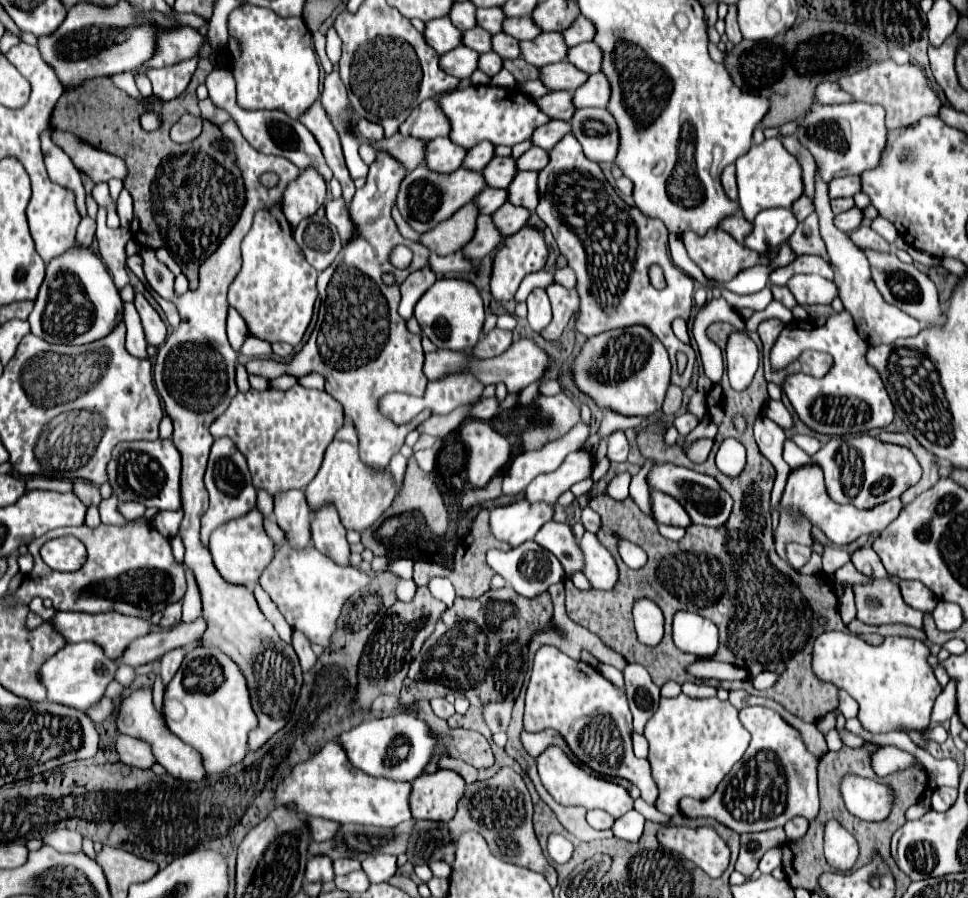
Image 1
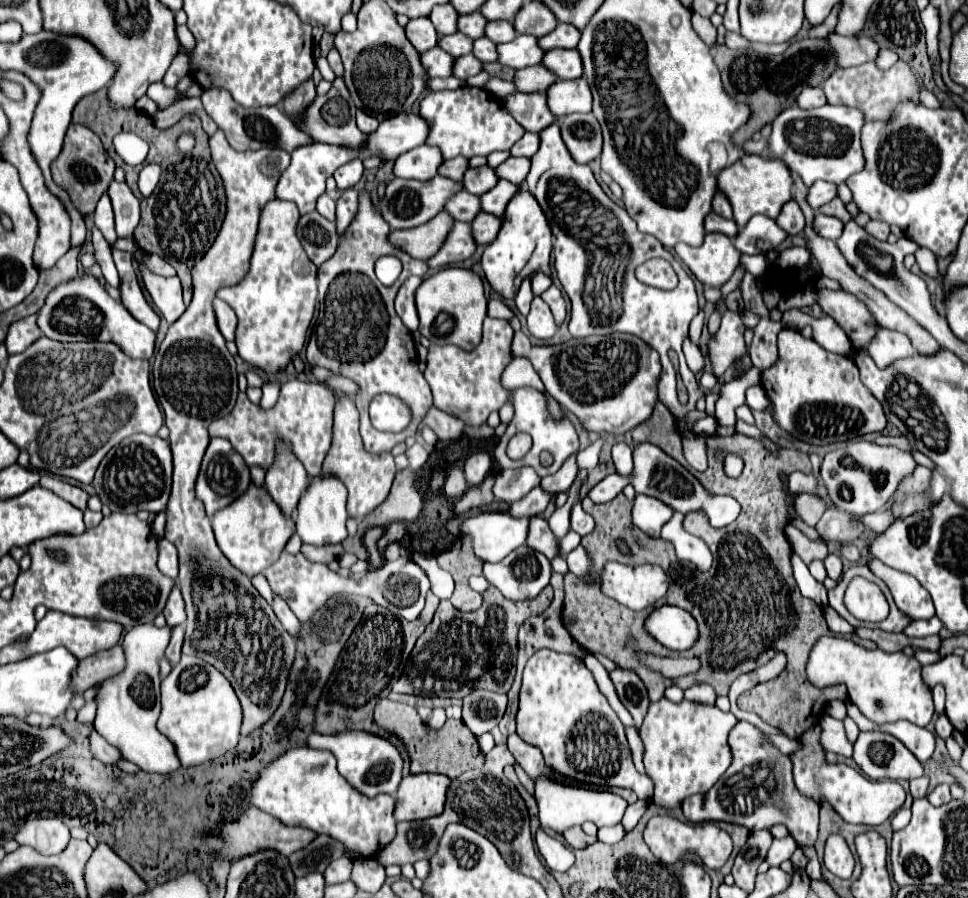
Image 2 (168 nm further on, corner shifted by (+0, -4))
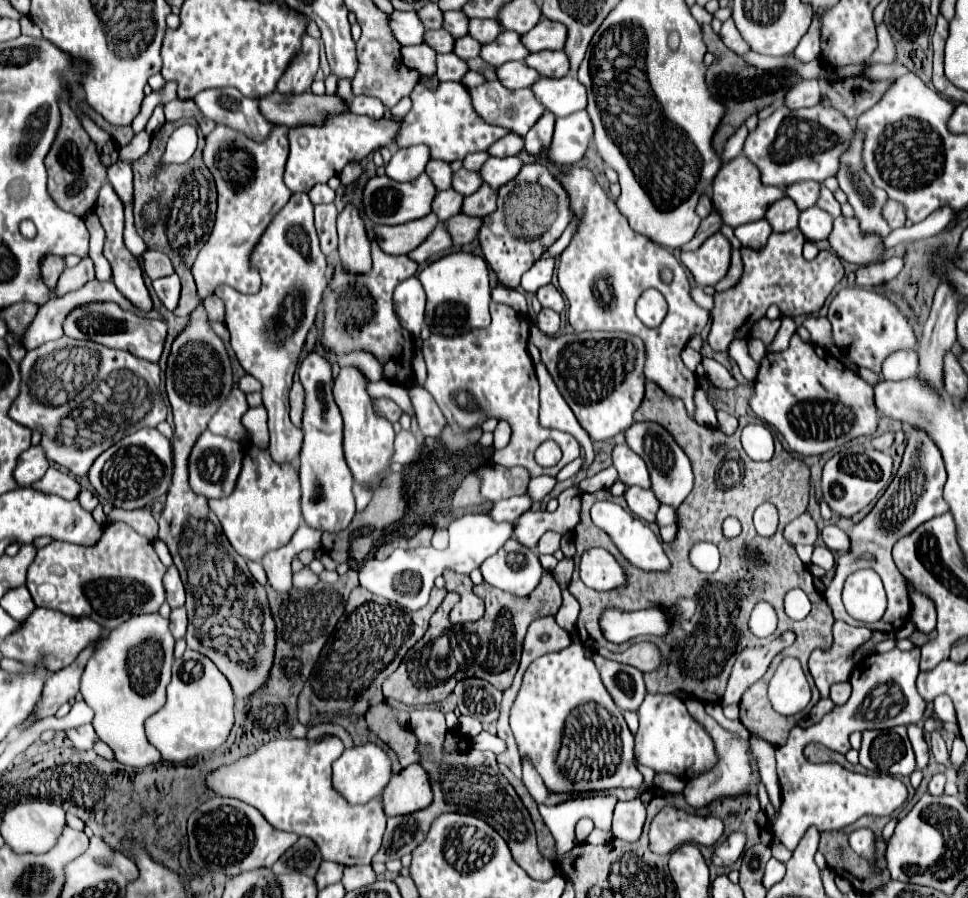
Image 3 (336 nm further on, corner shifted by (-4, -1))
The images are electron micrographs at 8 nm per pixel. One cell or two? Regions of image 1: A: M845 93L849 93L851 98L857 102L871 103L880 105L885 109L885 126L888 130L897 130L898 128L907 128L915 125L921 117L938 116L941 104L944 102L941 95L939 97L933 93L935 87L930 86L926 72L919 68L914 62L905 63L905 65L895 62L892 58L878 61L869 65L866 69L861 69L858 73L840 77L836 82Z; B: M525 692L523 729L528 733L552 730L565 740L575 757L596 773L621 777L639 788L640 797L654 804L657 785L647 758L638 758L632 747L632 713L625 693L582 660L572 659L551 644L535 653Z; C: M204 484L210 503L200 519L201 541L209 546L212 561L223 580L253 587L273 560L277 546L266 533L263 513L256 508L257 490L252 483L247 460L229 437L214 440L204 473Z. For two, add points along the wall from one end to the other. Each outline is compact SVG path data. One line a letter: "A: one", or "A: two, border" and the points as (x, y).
A: one
B: one
C: two, border (255, 508), (252, 508), (243, 515), (221, 523), (208, 536), (208, 545)

